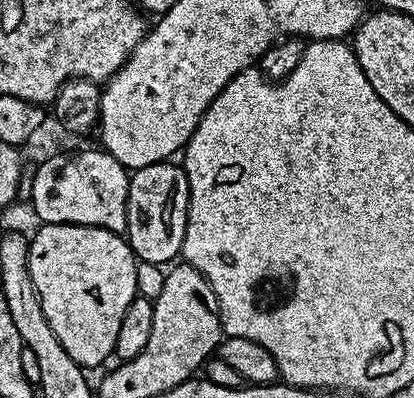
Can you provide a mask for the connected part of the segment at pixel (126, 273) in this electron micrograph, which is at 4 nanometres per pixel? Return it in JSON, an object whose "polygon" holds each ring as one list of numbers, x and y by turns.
{"polygon":[[44,224,39,228,28,244,28,263,42,312,46,312,54,336,66,348,70,360,85,368,100,366,113,357,122,316,126,316,130,300,138,296,135,280,138,259,127,241,113,230,66,224]]}

